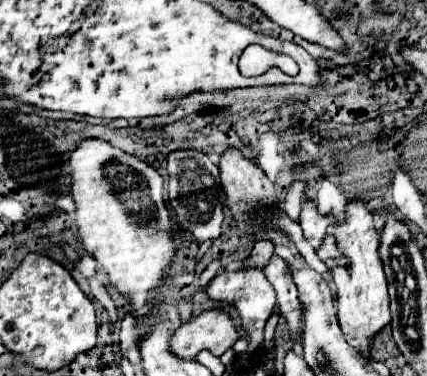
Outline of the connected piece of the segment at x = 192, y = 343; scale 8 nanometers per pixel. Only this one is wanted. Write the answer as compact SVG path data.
M204 310L190 322L182 324L172 336L172 350L180 358L194 360L200 350L210 350L214 356L224 354L238 340L234 322L226 310Z

